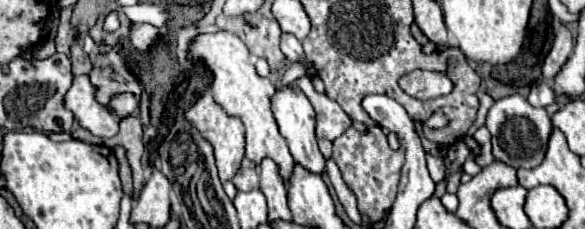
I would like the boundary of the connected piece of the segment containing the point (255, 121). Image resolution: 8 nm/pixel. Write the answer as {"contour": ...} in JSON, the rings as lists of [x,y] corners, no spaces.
{"contour":[[[220,31],[214,35],[196,35],[190,45],[188,45],[188,55],[190,59],[200,59],[206,63],[206,67],[214,73],[214,81],[210,85],[210,91],[214,95],[214,101],[234,117],[240,117],[244,127],[246,127],[246,157],[252,159],[256,165],[264,157],[274,159],[278,165],[278,171],[284,181],[288,181],[292,169],[294,169],[294,159],[286,147],[286,139],[282,139],[278,125],[274,123],[274,115],[270,111],[270,97],[274,95],[274,85],[270,77],[260,77],[256,73],[256,67],[250,59],[248,47],[242,43],[240,37],[228,31]]]}

